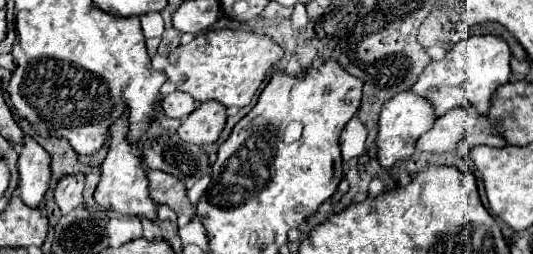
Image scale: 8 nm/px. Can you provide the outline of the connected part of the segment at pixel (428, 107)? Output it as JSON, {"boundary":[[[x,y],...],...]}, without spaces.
{"boundary":[[[411,90],[395,94],[381,110],[379,116],[379,134],[377,134],[377,146],[379,146],[379,162],[383,168],[391,170],[399,160],[409,158],[415,152],[415,142],[421,134],[425,134],[435,122],[435,108],[429,100],[417,96]]]}

